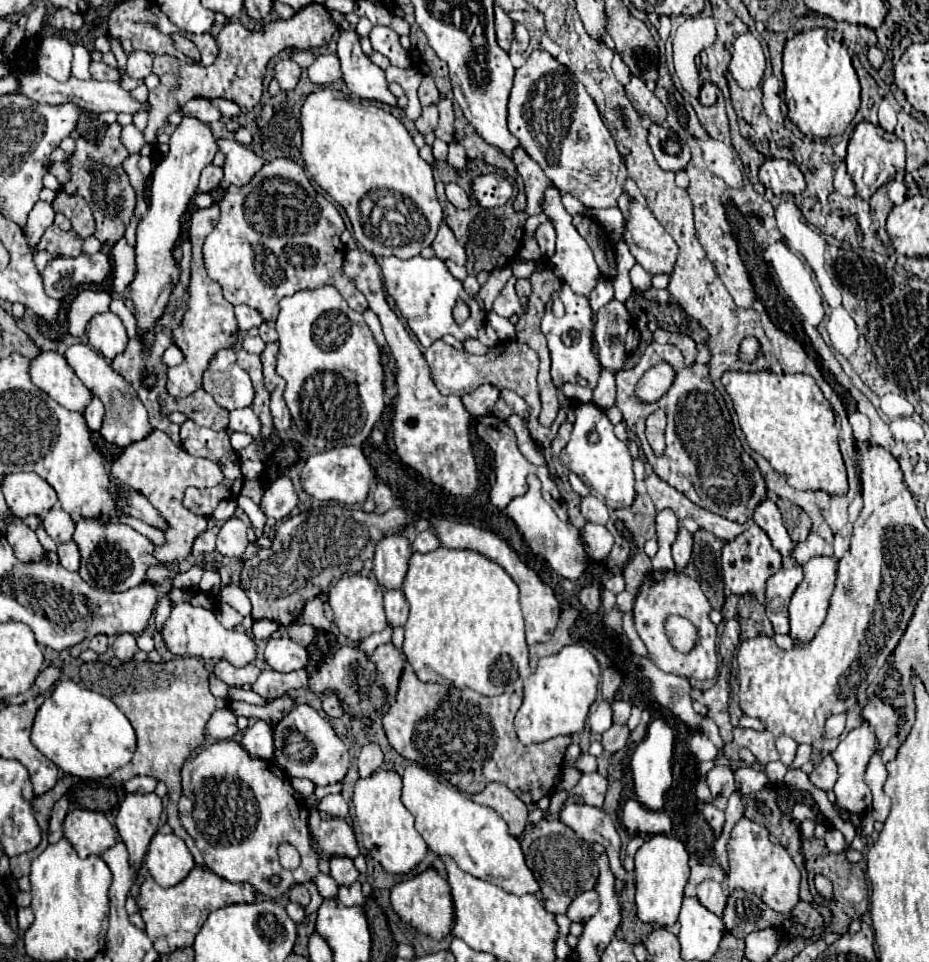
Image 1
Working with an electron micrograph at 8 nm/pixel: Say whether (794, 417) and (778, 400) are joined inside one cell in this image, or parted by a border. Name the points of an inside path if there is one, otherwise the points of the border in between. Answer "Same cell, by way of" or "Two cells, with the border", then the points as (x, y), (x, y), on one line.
Same cell, by way of (789, 418)

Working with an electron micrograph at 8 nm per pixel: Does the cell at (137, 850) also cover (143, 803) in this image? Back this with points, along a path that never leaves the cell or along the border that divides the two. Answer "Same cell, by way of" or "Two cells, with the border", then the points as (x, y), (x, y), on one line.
Same cell, by way of (140, 827)

